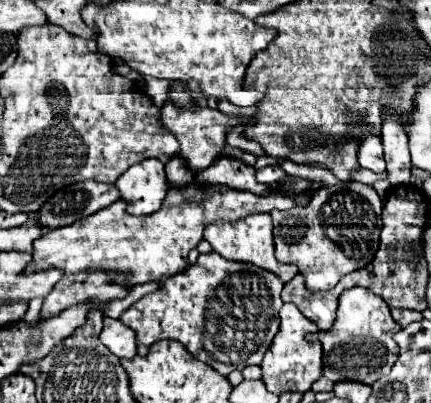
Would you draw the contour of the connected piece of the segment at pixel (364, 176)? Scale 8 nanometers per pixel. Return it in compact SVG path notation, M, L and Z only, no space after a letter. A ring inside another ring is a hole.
M360 168L354 173L352 180L366 185L373 185L377 180L386 179L387 177L388 173L386 171L382 173L374 173L368 169Z

